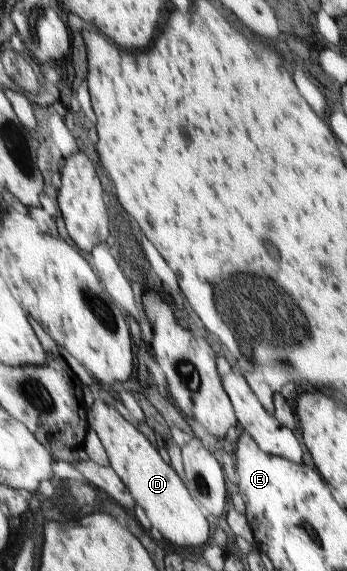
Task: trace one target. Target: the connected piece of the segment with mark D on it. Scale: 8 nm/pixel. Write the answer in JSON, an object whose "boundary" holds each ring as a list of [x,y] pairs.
{"boundary":[[[95,395],[93,407],[91,409],[87,408],[87,413],[90,428],[95,430],[103,447],[106,449],[110,467],[117,472],[121,481],[131,492],[136,504],[151,519],[155,529],[161,531],[163,537],[167,541],[171,541],[173,545],[177,545],[177,547],[201,547],[201,545],[205,545],[207,539],[209,539],[209,523],[207,523],[205,515],[201,513],[201,509],[193,501],[194,497],[191,497],[191,493],[185,487],[184,481],[179,477],[180,475],[161,458],[158,450],[145,438],[145,435],[125,420],[112,405],[105,405],[105,401],[99,398],[99,395]]]}

